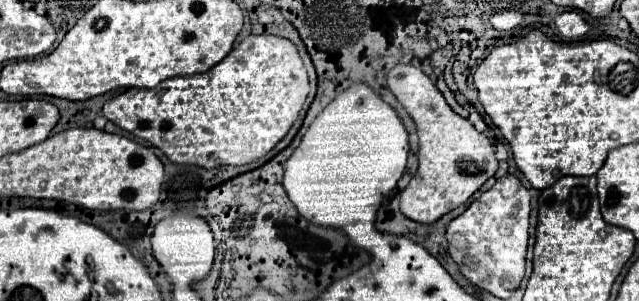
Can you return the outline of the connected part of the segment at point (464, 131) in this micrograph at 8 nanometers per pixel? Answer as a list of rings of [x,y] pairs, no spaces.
[[[395,66],[387,76],[387,86],[413,118],[419,136],[419,168],[401,192],[401,212],[415,222],[431,224],[465,204],[497,172],[495,146],[473,124],[451,110],[443,94],[419,68]]]

